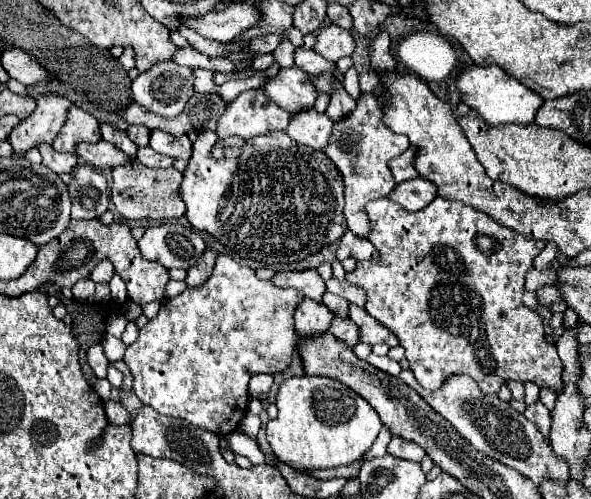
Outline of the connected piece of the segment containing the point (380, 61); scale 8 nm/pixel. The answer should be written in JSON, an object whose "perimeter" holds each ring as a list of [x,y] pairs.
{"perimeter":[[[379,31],[371,39],[371,43],[369,43],[369,59],[371,59],[371,67],[375,71],[377,69],[393,71],[397,67],[397,61],[389,53],[389,35],[387,35],[387,31]]]}

